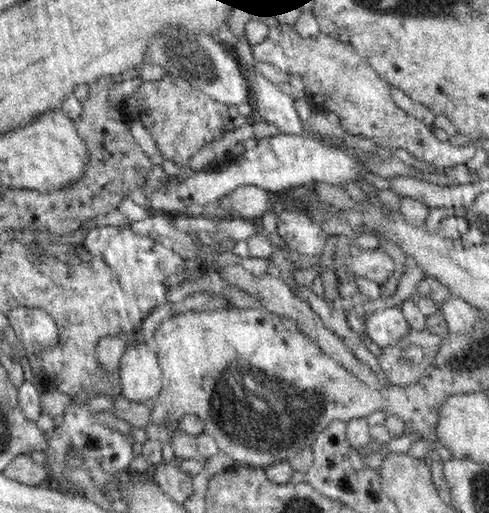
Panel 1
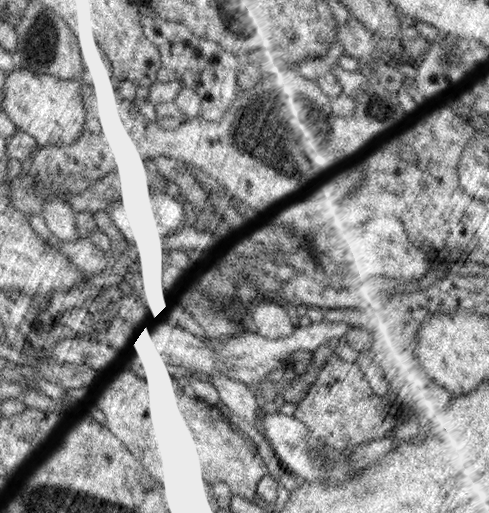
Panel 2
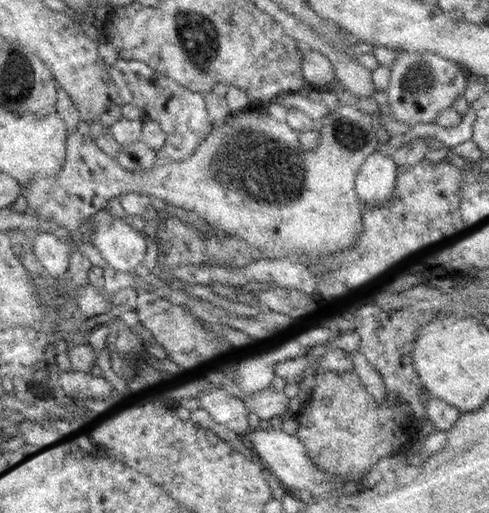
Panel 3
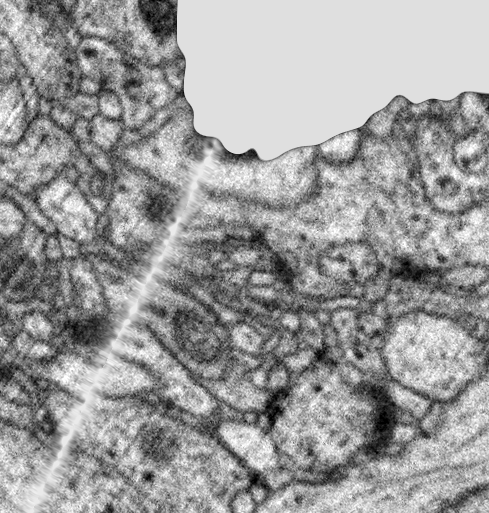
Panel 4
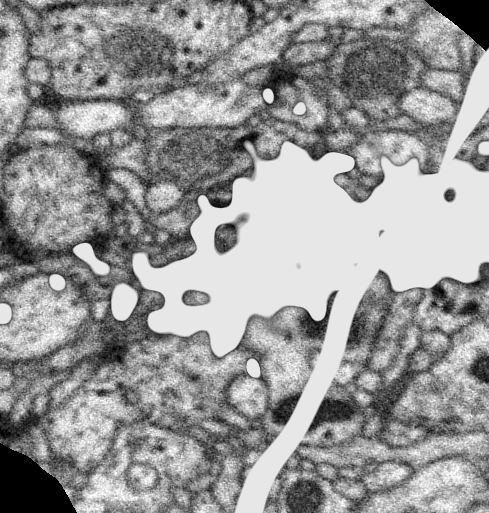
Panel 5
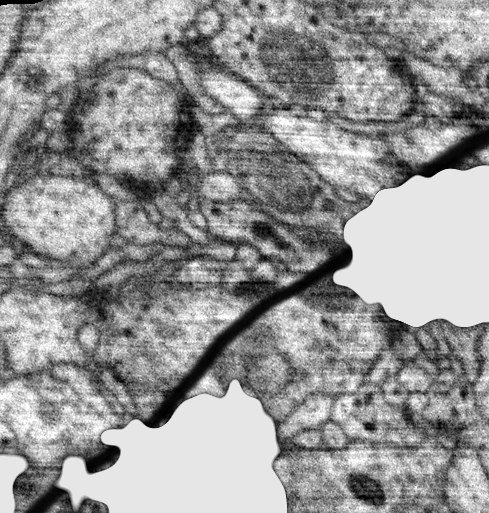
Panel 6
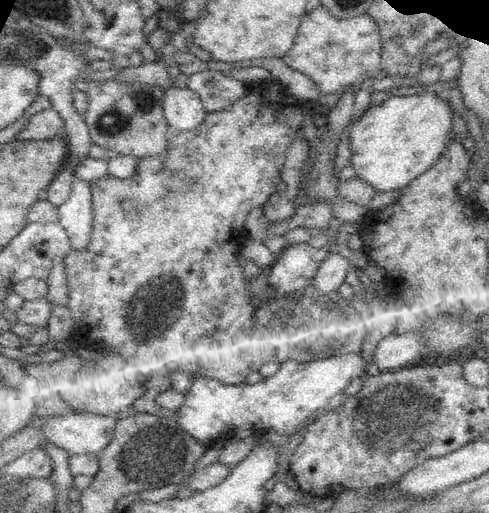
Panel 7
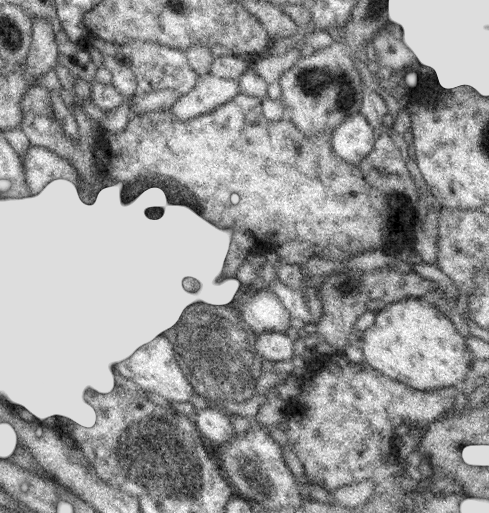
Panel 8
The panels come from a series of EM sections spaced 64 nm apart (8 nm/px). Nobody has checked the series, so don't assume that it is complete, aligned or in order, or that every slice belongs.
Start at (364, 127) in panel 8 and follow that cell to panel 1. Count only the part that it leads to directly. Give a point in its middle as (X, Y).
(139, 380)

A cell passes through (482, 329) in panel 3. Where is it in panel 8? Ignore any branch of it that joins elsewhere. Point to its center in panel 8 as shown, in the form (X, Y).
(412, 341)

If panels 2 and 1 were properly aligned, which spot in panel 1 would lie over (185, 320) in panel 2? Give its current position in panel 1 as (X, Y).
(327, 190)

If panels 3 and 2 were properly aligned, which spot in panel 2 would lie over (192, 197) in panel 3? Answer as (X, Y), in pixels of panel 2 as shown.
(225, 165)

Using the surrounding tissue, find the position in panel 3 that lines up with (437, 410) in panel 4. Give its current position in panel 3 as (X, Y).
(465, 418)

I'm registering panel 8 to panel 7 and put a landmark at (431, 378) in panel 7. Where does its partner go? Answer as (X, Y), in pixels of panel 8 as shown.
(213, 472)

